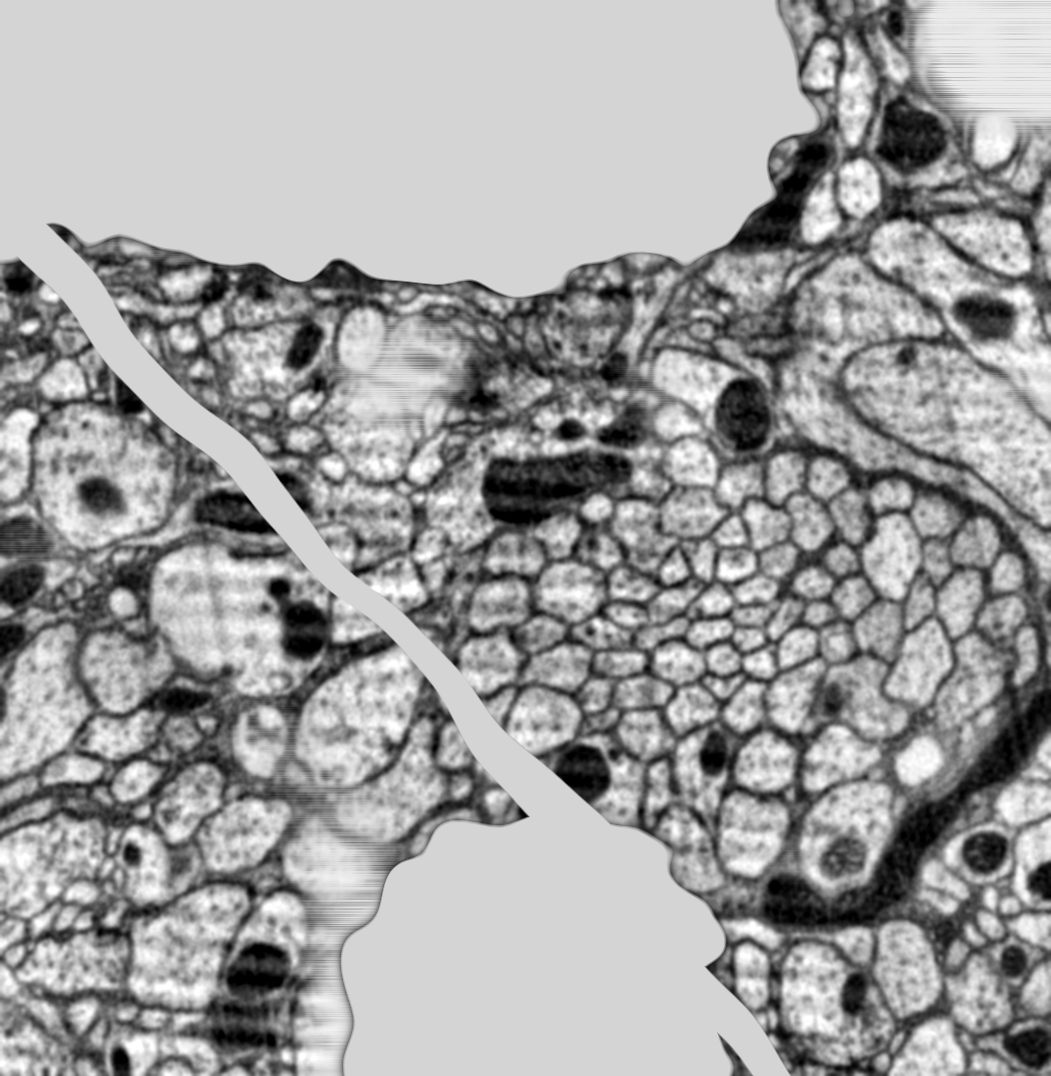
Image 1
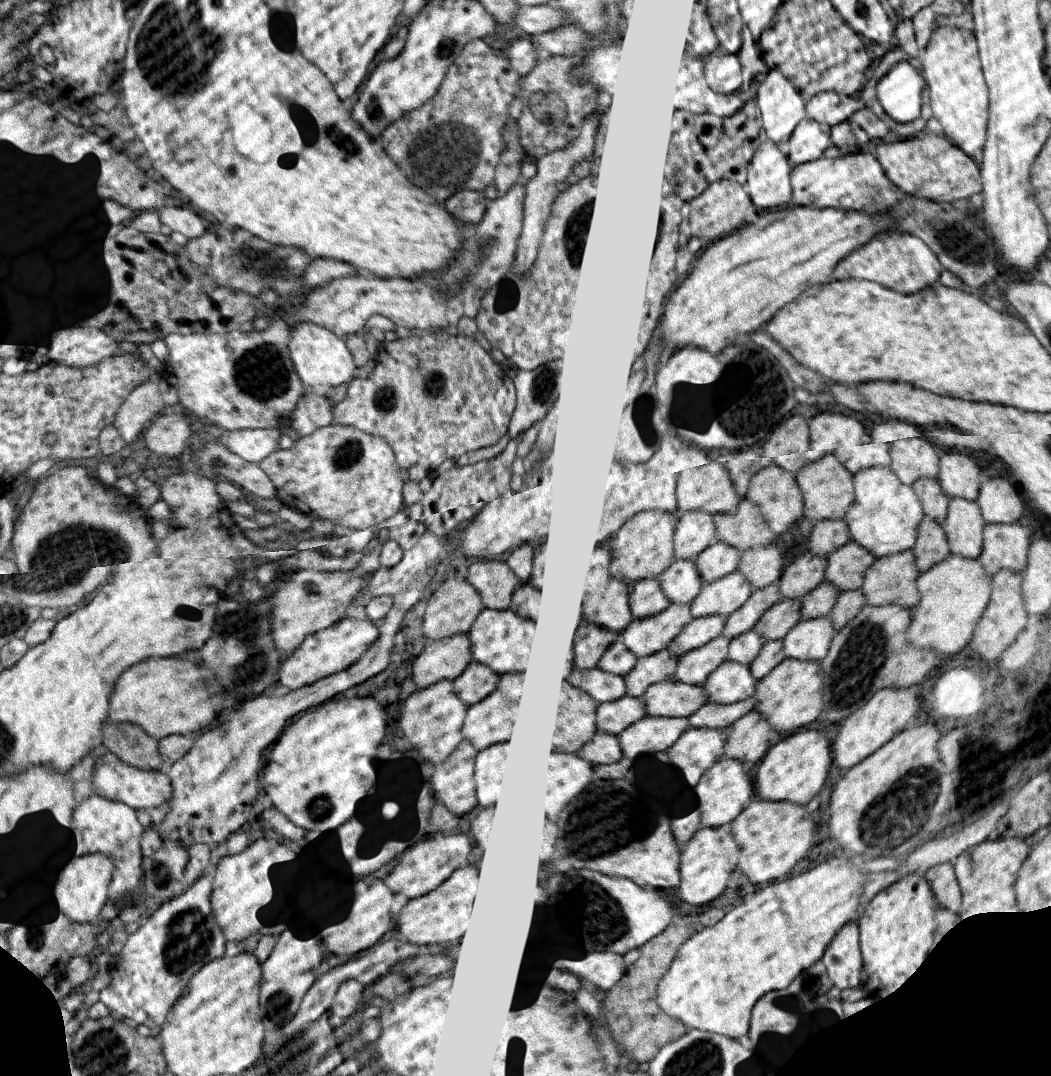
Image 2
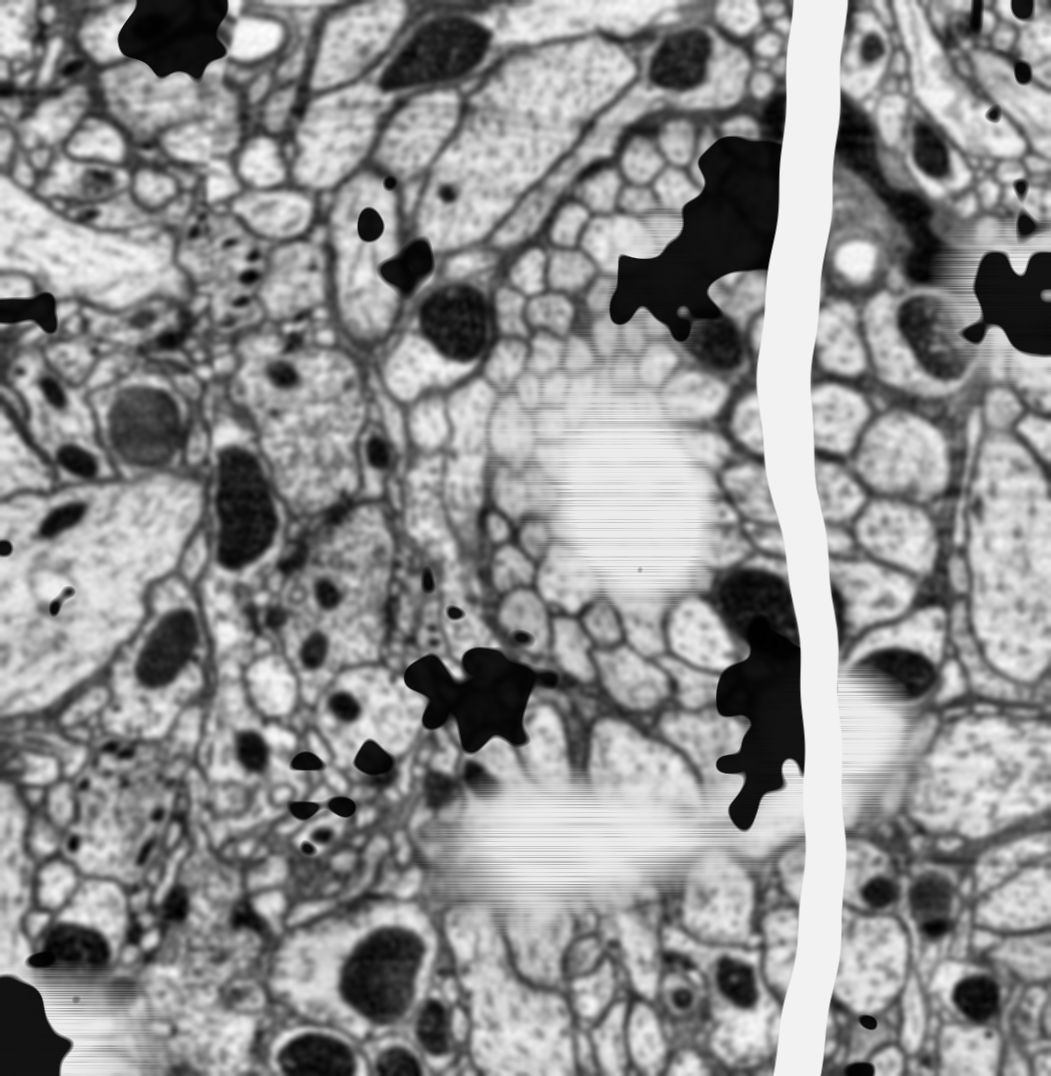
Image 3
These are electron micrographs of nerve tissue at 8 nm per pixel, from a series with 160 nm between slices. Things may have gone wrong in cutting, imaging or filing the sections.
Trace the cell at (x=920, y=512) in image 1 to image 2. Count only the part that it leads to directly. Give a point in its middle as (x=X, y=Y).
(x=912, y=457)

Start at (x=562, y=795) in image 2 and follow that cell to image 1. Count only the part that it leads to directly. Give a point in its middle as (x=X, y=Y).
(x=543, y=718)

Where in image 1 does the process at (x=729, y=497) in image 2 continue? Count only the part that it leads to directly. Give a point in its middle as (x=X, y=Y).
(x=741, y=479)

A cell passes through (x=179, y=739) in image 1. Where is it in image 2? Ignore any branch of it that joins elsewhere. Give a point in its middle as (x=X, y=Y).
(x=132, y=743)

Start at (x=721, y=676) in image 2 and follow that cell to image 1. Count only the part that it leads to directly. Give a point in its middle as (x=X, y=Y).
(x=721, y=658)

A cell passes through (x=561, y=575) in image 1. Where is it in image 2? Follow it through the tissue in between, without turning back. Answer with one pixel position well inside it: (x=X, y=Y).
(x=506, y=642)

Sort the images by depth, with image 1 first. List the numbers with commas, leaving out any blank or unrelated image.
1, 3, 2

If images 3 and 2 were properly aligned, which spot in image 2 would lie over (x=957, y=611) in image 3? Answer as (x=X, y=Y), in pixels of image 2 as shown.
(x=683, y=930)

